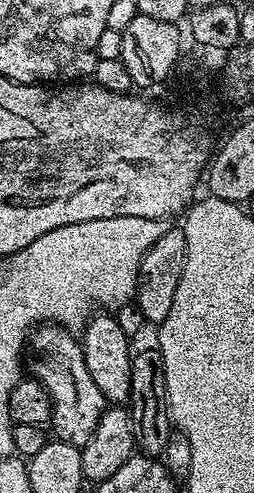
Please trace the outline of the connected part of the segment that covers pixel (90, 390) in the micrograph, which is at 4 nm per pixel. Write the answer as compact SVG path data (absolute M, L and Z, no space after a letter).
M57 326L39 327L27 339L24 349L24 368L33 379L38 380L48 390L52 402L52 418L49 427L52 432L54 428L53 435L72 446L83 448L92 438L92 434L96 430L96 422L100 422L100 418L108 405L104 394L100 394L100 389L96 387L96 382L92 382L92 374L88 374L88 366L84 366L81 343L71 333Z

